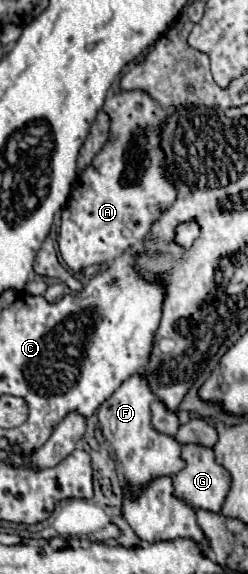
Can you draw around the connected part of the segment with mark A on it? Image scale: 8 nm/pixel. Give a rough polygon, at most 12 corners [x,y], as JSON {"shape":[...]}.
{"shape":[[144,92],[106,98],[58,250],[74,274],[142,246],[172,206]]}

